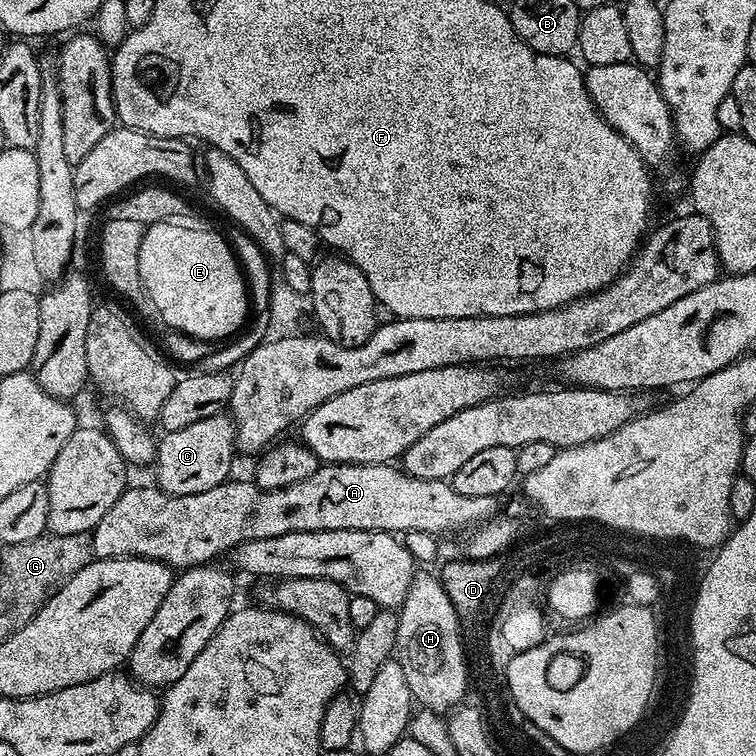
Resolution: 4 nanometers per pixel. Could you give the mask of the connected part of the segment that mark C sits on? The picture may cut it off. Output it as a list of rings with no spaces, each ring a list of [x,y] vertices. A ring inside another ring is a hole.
[[[228,414],[202,418],[202,422],[194,422],[194,426],[164,432],[156,445],[155,487],[171,496],[202,494],[233,475],[232,455],[237,452],[236,422]]]

